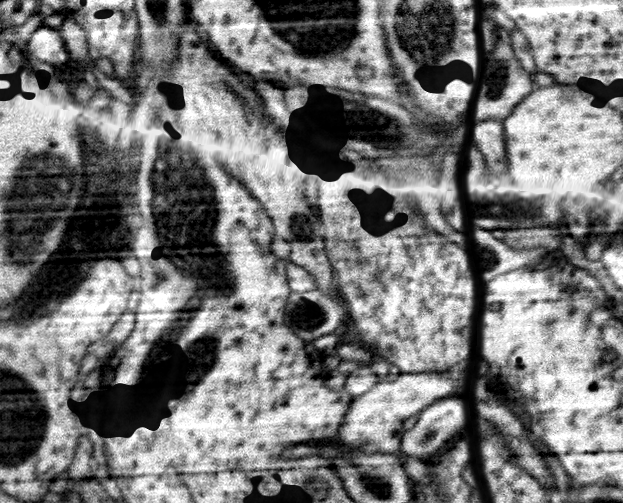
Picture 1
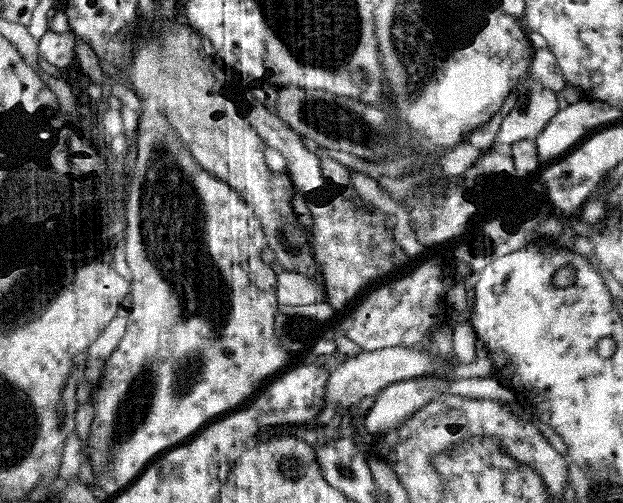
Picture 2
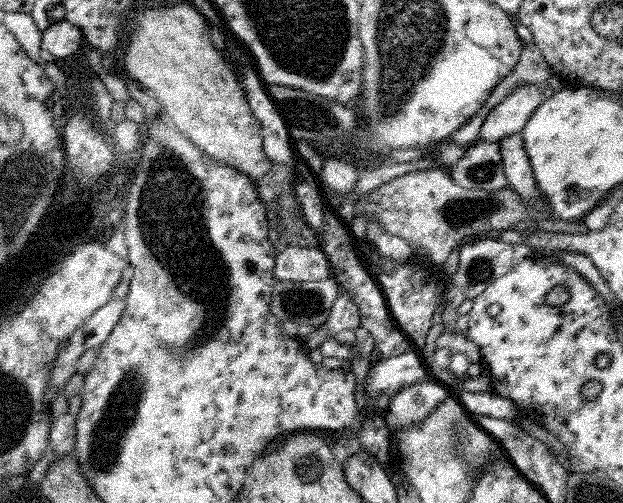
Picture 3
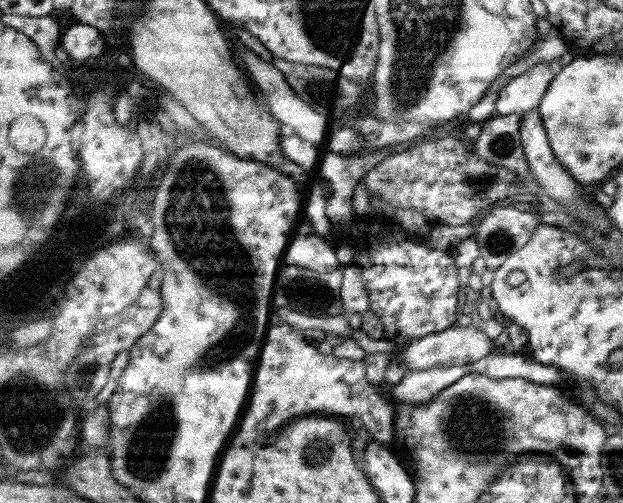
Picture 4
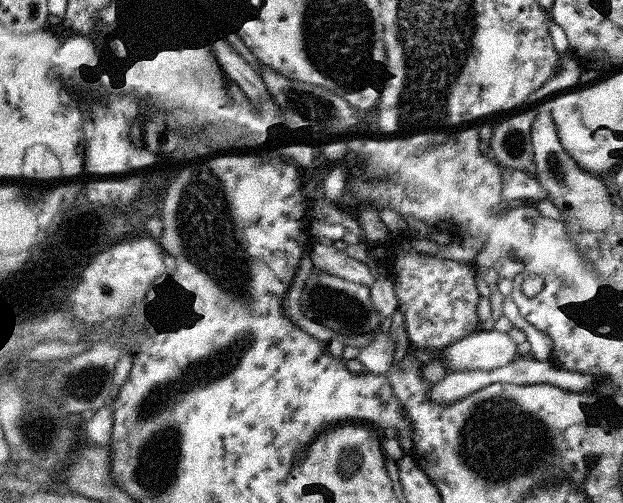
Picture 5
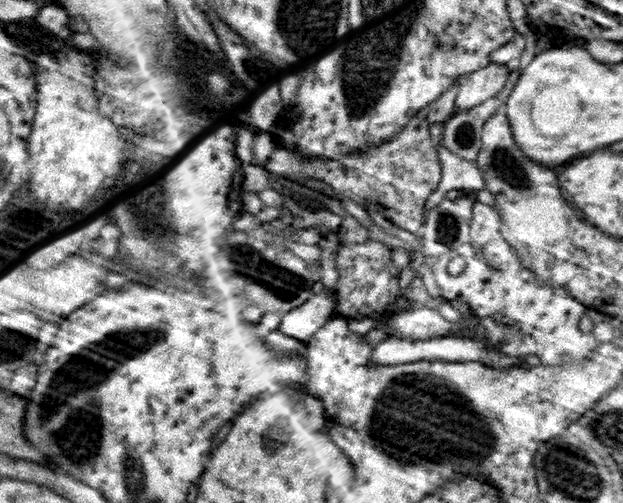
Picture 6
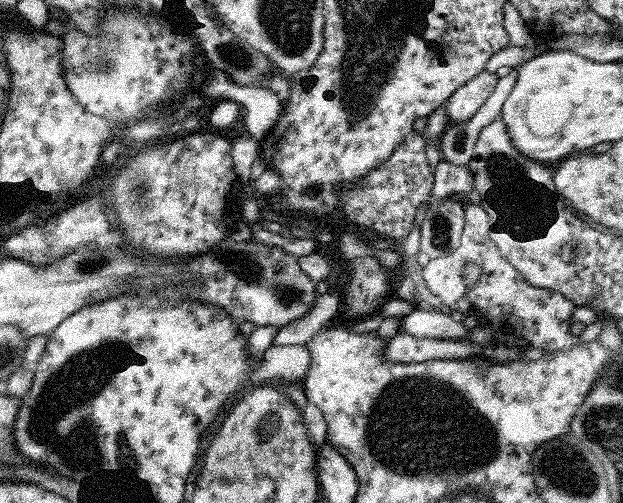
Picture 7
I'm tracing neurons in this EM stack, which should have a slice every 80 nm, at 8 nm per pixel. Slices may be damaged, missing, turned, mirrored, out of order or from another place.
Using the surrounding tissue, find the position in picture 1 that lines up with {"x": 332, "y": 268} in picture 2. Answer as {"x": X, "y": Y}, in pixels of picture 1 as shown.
{"x": 342, "y": 254}

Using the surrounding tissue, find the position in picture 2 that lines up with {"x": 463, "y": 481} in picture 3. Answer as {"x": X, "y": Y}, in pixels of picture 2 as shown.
{"x": 446, "y": 478}

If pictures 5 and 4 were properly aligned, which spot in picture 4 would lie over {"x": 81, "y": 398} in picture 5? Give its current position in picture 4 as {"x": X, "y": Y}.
{"x": 73, "y": 392}

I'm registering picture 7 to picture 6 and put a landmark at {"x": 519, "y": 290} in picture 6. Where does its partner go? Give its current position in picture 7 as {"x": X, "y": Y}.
{"x": 517, "y": 291}

